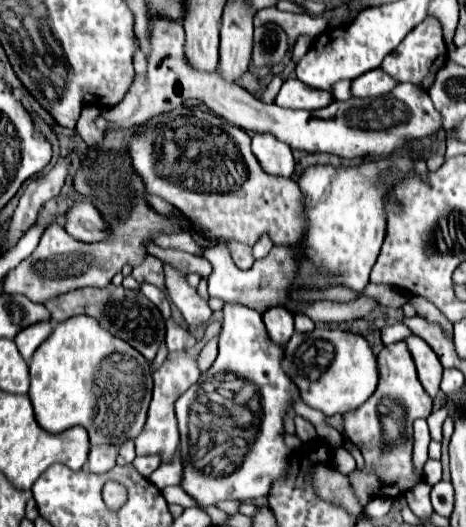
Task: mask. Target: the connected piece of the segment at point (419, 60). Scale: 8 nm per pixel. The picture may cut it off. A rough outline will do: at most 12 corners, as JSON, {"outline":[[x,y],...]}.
{"outline":[[427,17],[381,63],[397,83],[429,89],[447,47]]}

